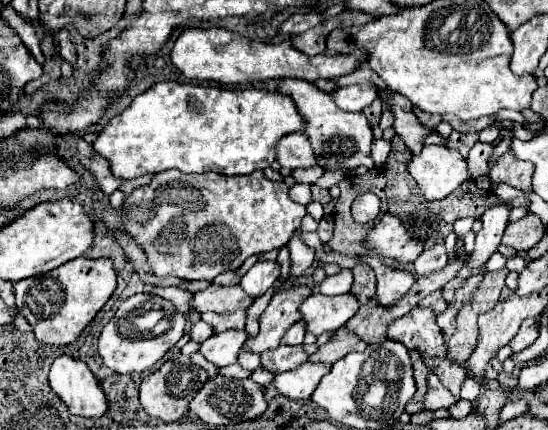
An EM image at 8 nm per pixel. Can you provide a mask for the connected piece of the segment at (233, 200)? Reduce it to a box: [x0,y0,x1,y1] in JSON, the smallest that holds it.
[122,170,306,280]

